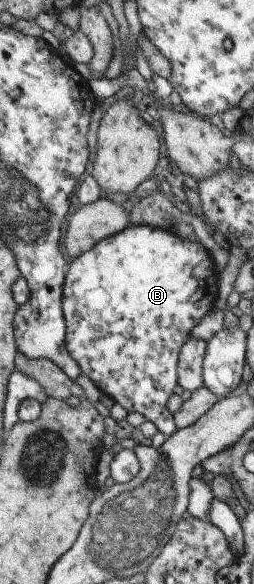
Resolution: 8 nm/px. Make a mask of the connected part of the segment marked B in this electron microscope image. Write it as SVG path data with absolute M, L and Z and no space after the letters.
M132 223L124 231L115 233L113 236L100 241L98 245L95 245L84 255L72 259L70 271L66 276L65 300L63 304L65 305L65 320L69 331L67 333L67 348L69 352L104 395L112 399L114 403L118 403L128 413L141 413L146 421L154 422L154 425L158 426L159 431L168 437L177 430L174 415L168 411L168 399L174 395L174 389L179 384L181 349L188 340L192 339L194 328L202 323L202 320L210 310L216 307L220 281L218 275L216 263L212 261L210 252L197 238L196 240L183 238L172 228Z

